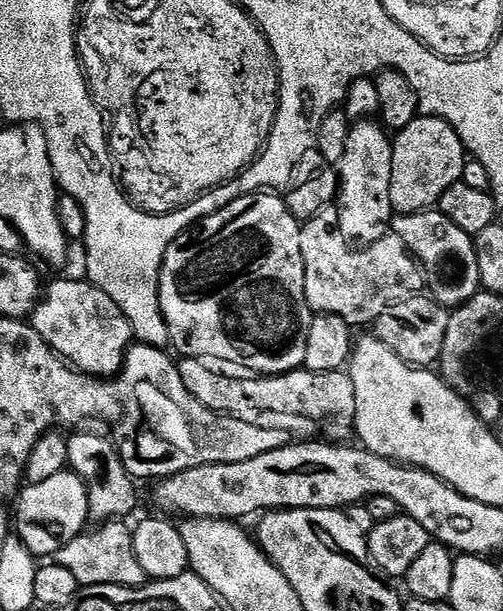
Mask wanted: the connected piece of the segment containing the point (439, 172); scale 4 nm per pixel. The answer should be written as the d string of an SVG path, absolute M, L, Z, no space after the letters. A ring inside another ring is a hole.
M419 115L408 126L397 129L392 140L392 206L395 213L407 216L413 212L433 209L448 190L459 183L468 159L466 147L458 137L458 131L439 116Z

